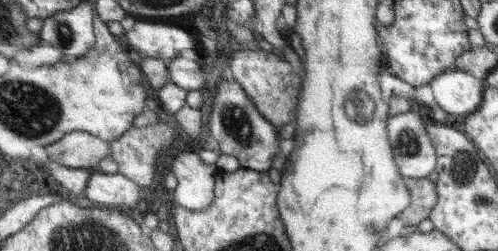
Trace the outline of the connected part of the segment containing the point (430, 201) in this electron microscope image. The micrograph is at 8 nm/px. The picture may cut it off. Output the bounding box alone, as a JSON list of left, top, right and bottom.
[397,178,439,226]

